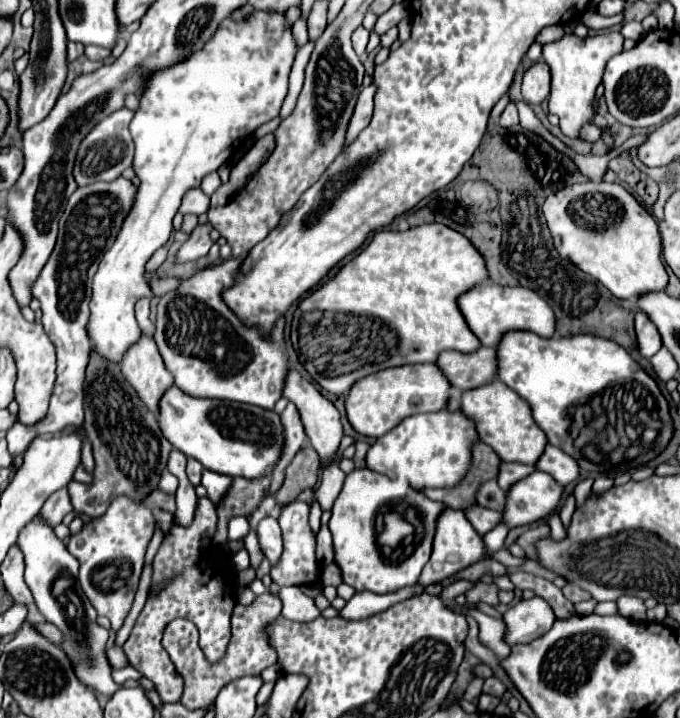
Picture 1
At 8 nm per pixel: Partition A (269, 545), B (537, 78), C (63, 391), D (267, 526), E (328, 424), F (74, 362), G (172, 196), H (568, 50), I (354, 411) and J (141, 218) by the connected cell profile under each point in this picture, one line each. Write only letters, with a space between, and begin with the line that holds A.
A D
B
C F
E
G J
H
I

